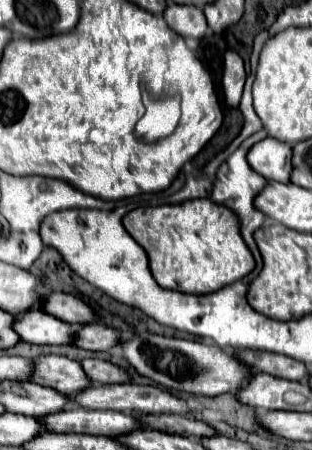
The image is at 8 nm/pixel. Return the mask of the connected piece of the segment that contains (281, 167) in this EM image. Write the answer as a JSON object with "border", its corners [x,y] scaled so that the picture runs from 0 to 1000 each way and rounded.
{"border":[[[843,309],[817,331],[798,336],[798,367],[862,402],[926,407],[939,380],[939,327],[926,318],[894,318],[888,309]]]}

